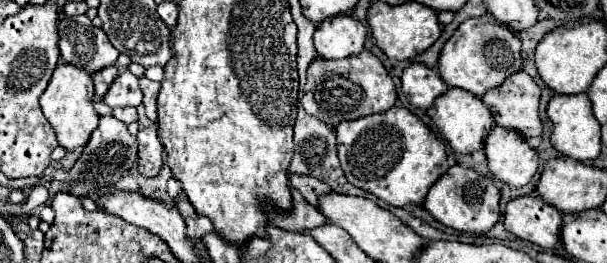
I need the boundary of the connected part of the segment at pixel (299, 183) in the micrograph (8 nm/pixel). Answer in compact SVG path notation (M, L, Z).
M292 173L292 175L290 175L290 187L298 189L300 195L302 195L310 205L316 205L316 207L318 207L318 197L320 197L322 193L328 193L328 191L330 191L330 187L328 187L324 181L316 179L316 177L310 177L310 175L298 175L298 173Z

